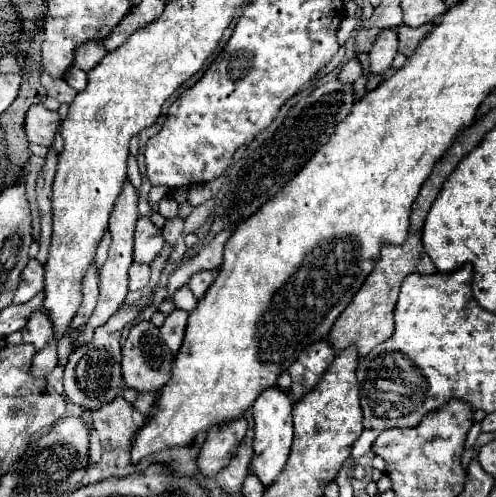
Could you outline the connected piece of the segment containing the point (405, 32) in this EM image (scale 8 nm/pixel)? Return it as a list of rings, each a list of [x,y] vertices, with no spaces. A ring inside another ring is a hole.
[[[402,24],[398,27],[398,50],[404,56],[410,56],[414,52],[414,48],[420,44],[420,40],[424,38],[424,34],[428,34],[432,30],[432,24],[425,24],[418,28],[412,28]]]

